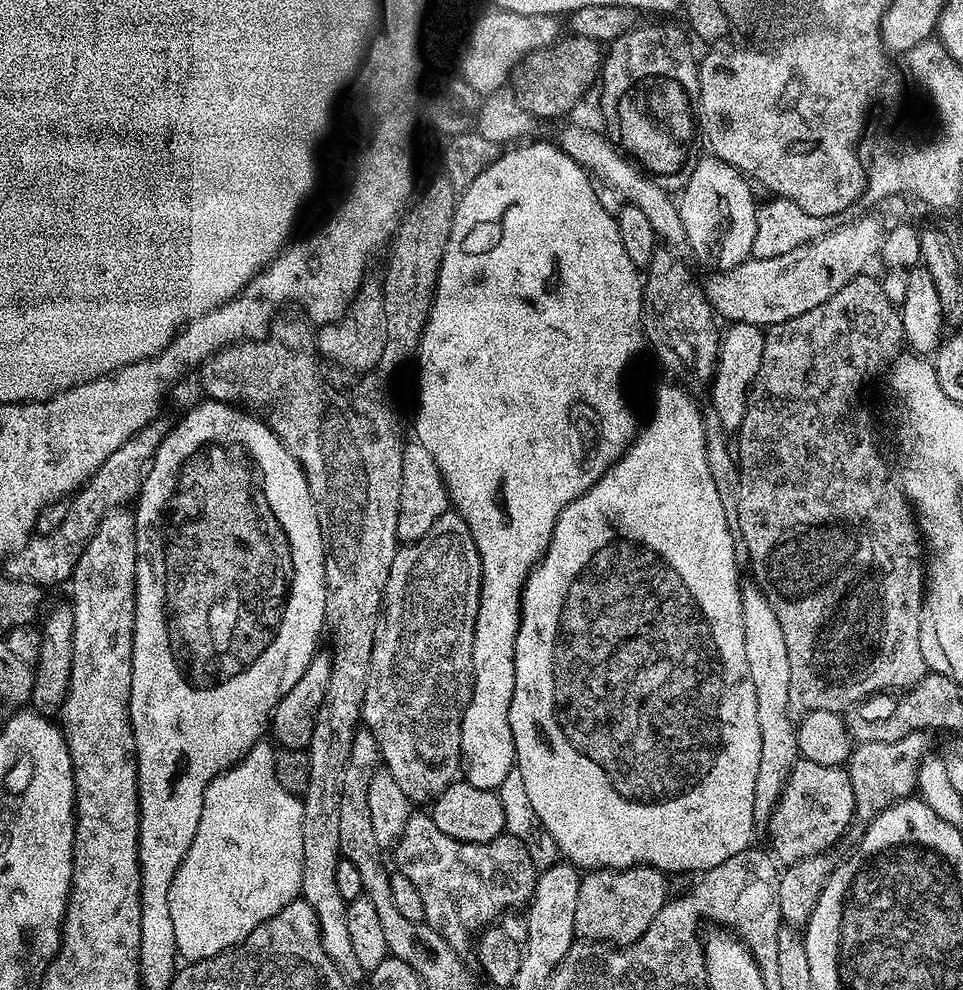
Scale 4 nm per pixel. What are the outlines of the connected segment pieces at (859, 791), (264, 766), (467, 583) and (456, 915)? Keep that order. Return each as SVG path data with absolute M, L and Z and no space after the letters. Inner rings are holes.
M923 731L912 732L900 741L864 742L853 747L846 771L854 790L857 821L870 822L882 814L891 804L909 799L917 791L920 764L923 763L928 744Z
M261 742L254 745L227 772L223 772L221 776L215 776L204 791L202 818L198 818L198 832L194 834L194 842L190 842L190 850L186 850L178 870L174 874L174 882L170 882L170 919L174 926L174 942L176 943L176 950L181 961L205 960L211 956L222 954L227 948L235 948L251 932L258 930L258 926L262 926L262 922L266 922L266 918L274 918L274 914L278 914L278 910L290 906L290 902L294 902L301 895L302 818L304 817L304 805L301 797L282 790L282 782L278 782L278 778L274 774L277 749L271 743L268 743L269 745L267 743Z
M449 510L430 526L428 533L422 538L418 538L412 544L405 544L397 547L394 554L394 562L390 562L390 578L386 578L384 587L384 598L382 601L382 611L380 622L374 642L374 650L370 658L370 674L366 682L366 698L364 699L364 711L362 713L362 724L367 731L374 734L374 738L380 747L380 758L383 767L394 776L398 782L399 789L406 794L410 801L427 805L429 802L437 800L442 794L442 790L455 784L462 776L462 757L460 747L462 746L462 718L464 708L472 697L472 655L474 654L474 630L476 629L476 615L480 605L480 575L482 566L480 565L480 555L478 546L470 534L467 522L461 518L459 512Z
M412 814L394 844L395 850L395 867L402 874L406 874L410 882L414 882L424 903L425 921L435 932L443 932L452 942L456 942L463 932L476 934L497 923L505 915L506 910L523 909L531 901L536 890L538 870L530 858L530 850L526 850L526 846L518 842L518 838L507 834L485 844L467 844L450 838L450 834L442 834L442 830L434 826L431 815Z

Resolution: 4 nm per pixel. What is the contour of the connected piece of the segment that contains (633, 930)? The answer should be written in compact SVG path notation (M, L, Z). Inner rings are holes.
M640 865L623 869L591 869L580 880L574 908L574 930L582 940L623 946L632 944L650 926L668 900L668 880L656 868Z

